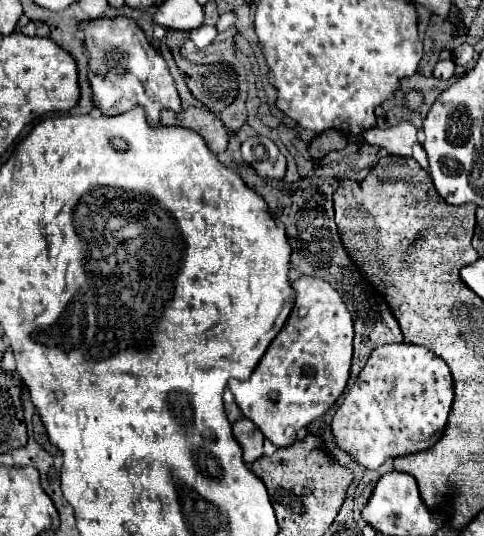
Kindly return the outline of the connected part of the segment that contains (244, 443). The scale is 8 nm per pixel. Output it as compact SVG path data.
M239 419L233 423L233 435L243 449L243 459L247 465L257 461L263 455L263 435L249 419Z

